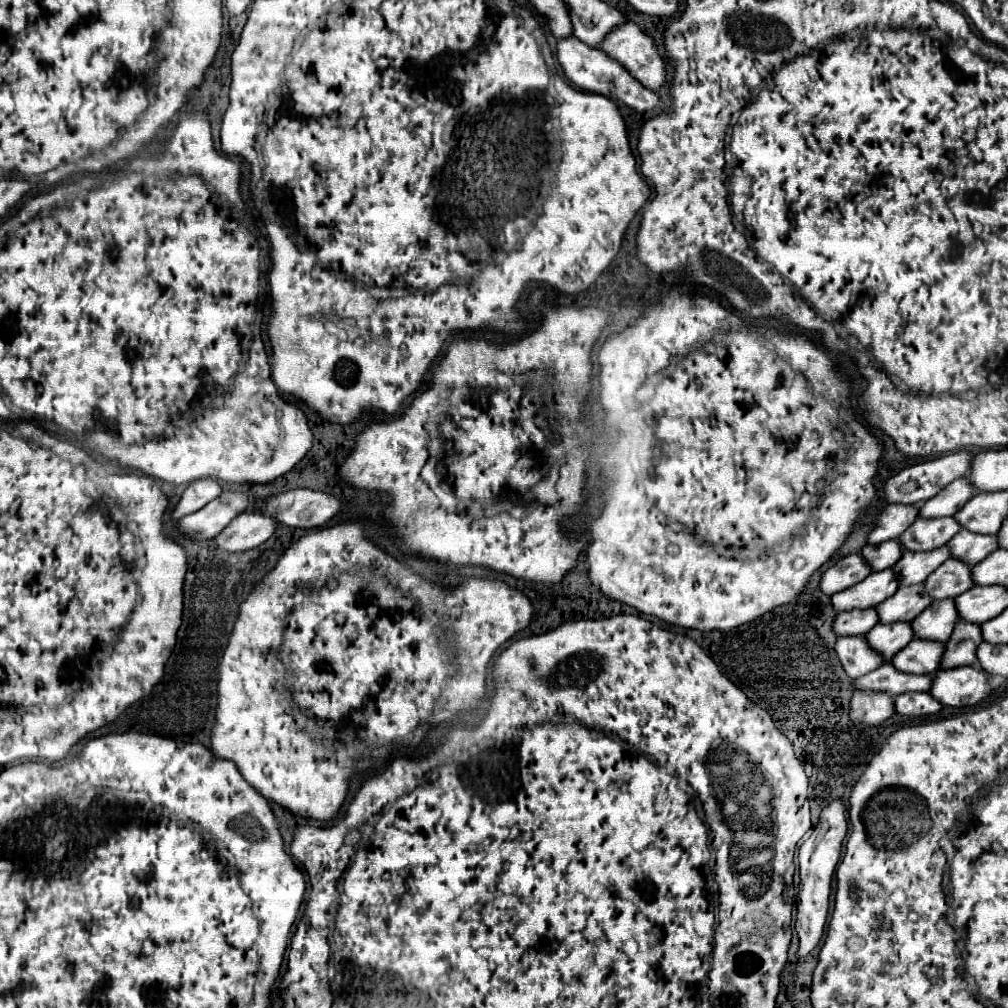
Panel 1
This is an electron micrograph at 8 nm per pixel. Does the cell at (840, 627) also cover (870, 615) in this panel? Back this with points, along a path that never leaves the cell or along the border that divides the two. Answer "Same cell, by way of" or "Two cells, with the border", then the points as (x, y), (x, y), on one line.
Same cell, by way of (842, 628)

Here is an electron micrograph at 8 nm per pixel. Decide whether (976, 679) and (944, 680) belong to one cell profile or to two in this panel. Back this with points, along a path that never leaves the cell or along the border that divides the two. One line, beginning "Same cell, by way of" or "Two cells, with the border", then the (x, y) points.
Same cell, by way of (963, 692)

